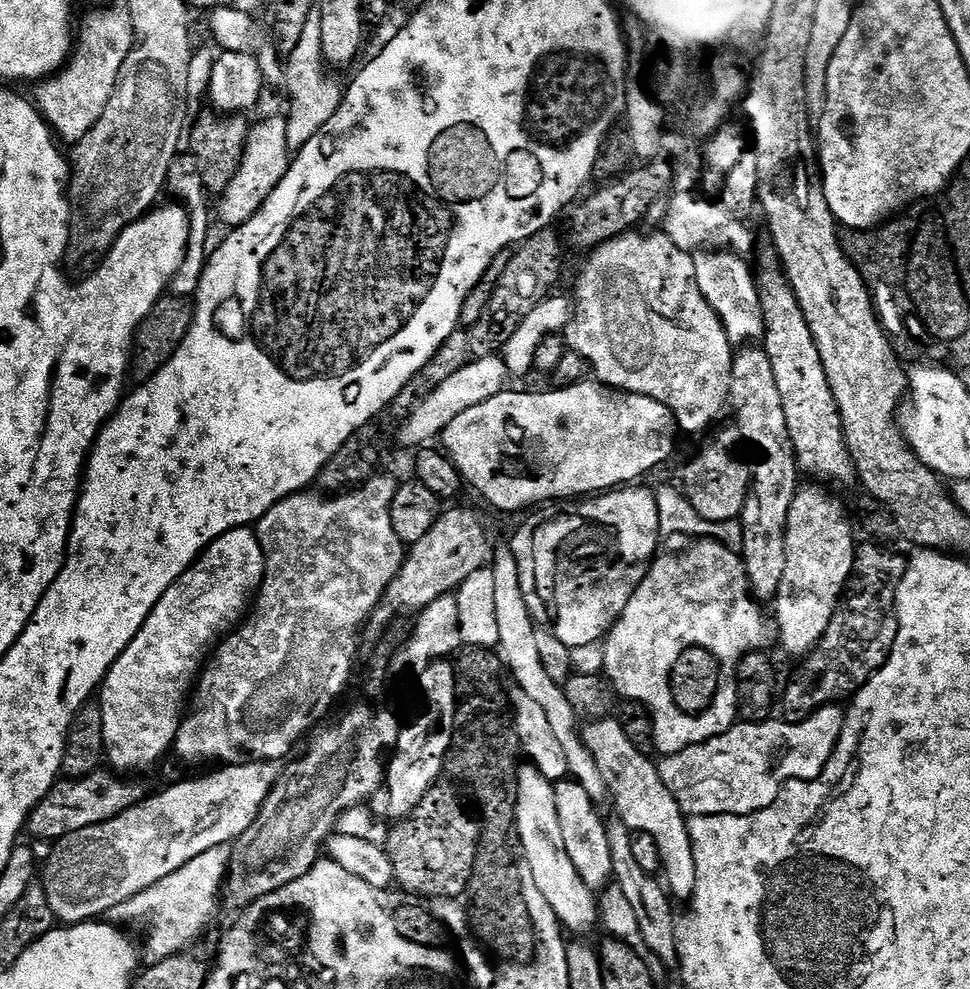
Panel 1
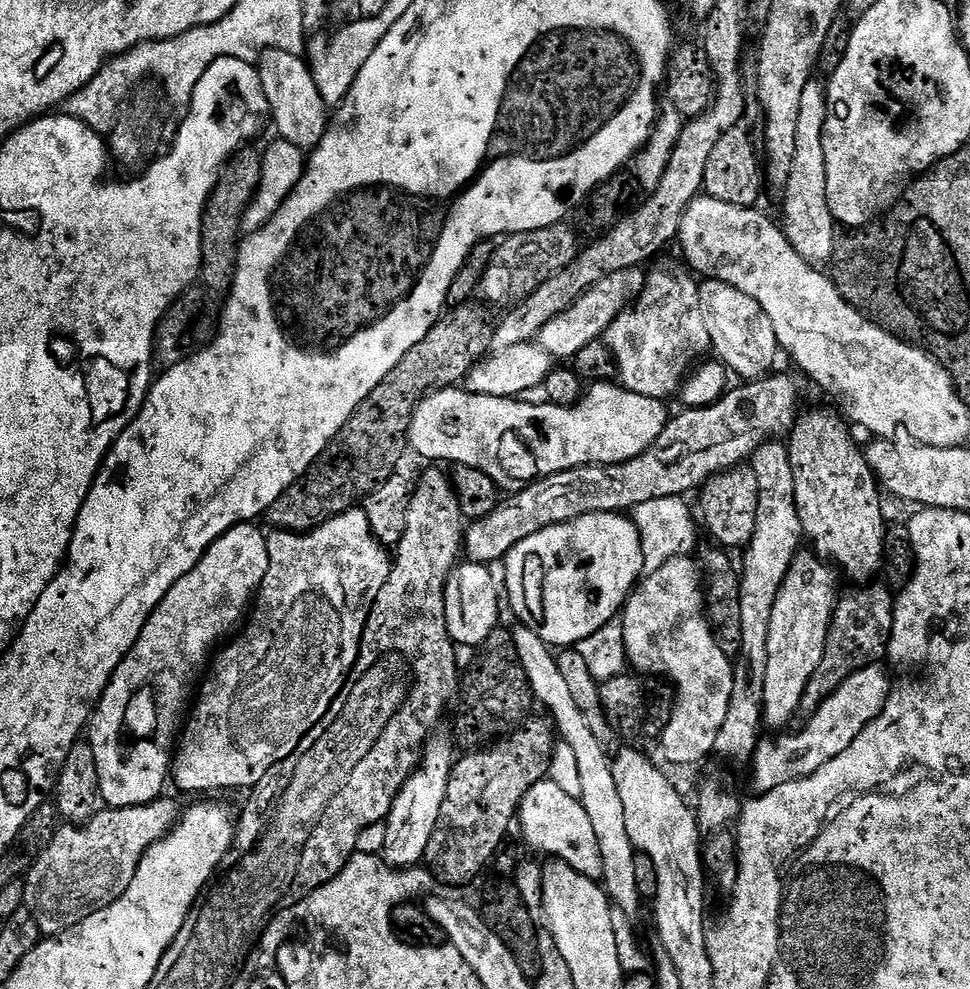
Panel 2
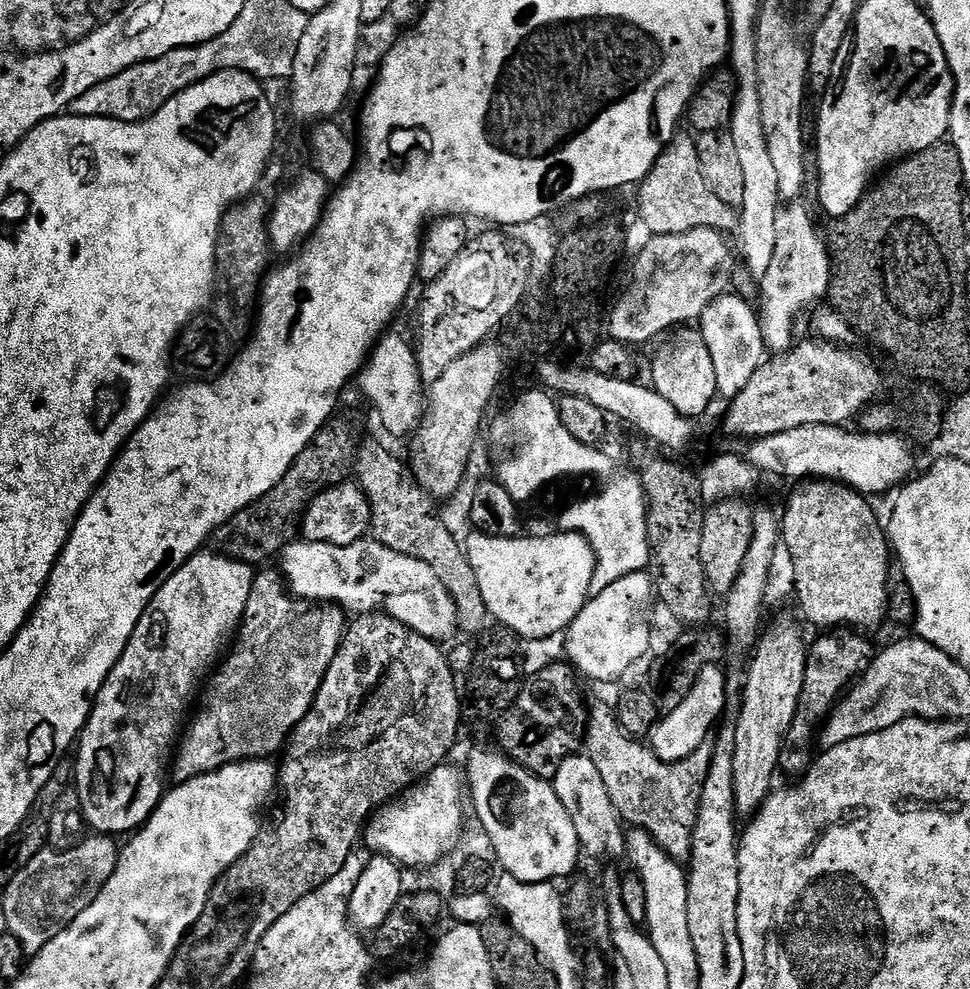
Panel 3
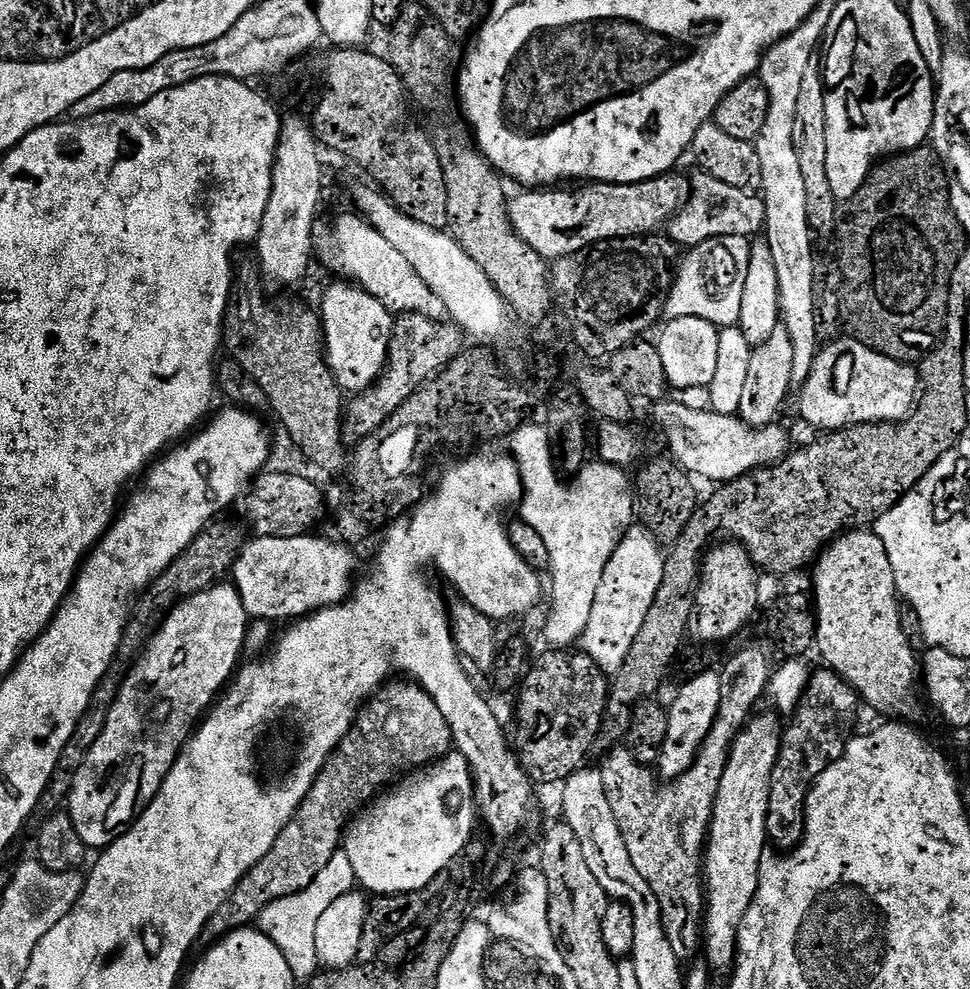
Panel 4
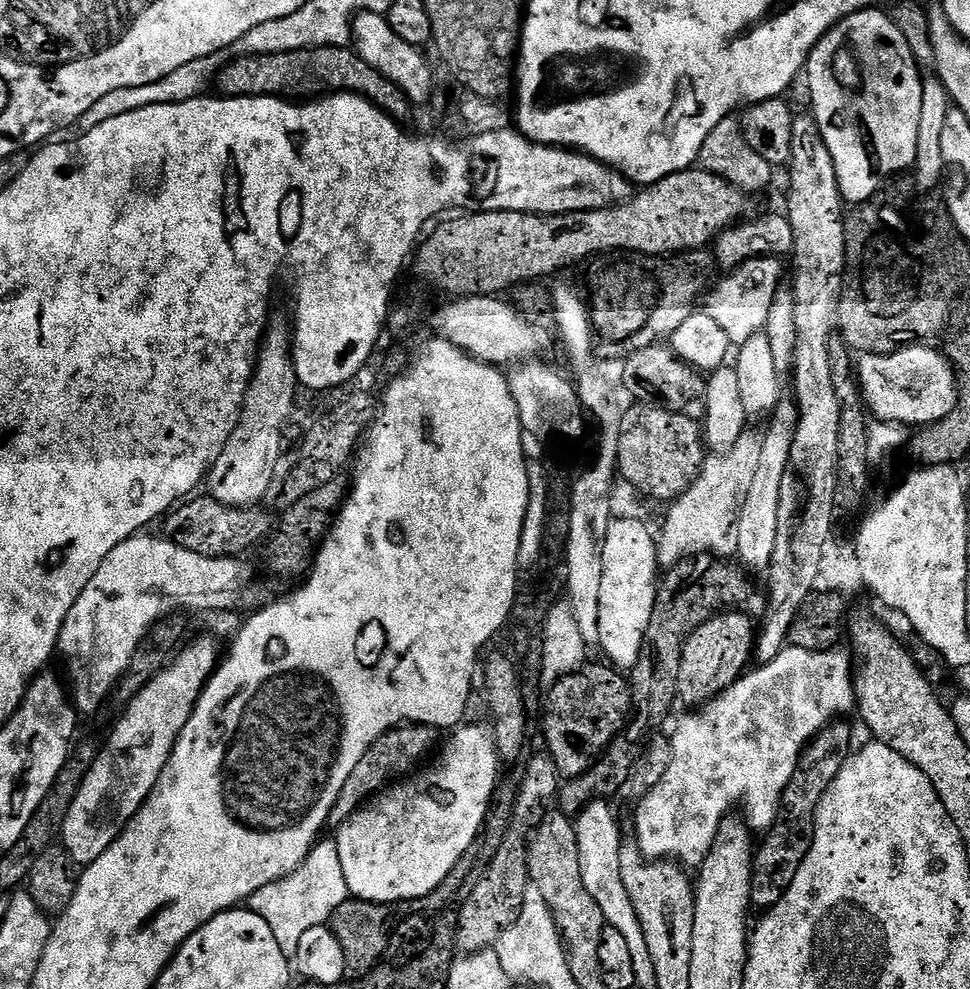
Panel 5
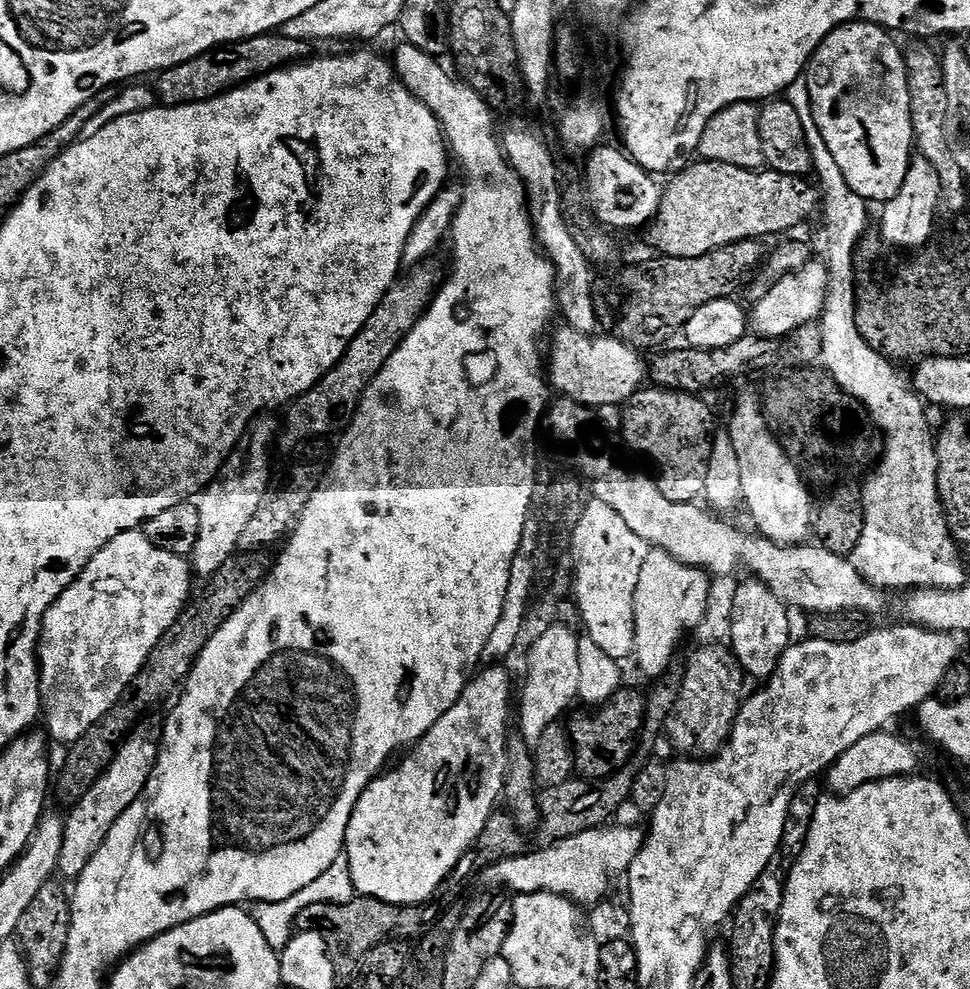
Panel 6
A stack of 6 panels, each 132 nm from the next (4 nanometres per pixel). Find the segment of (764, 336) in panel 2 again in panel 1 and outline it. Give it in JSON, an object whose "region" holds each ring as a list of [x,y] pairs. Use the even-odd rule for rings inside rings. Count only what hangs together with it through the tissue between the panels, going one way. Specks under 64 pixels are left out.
{"region":[[[704,250],[695,257],[698,290],[710,302],[734,346],[748,346],[764,335],[764,315],[760,309],[757,277],[748,269],[743,255],[731,250]]]}

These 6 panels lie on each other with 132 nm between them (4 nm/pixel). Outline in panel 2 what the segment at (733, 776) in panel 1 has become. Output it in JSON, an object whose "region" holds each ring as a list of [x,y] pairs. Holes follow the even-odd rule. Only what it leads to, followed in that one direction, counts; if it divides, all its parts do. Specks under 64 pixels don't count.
{"region":[[[875,663],[850,674],[850,678],[846,678],[838,690],[823,700],[815,714],[803,725],[801,732],[789,731],[777,735],[780,736],[777,740],[764,738],[757,743],[756,751],[750,759],[752,784],[757,788],[757,793],[763,794],[778,786],[786,786],[786,782],[801,780],[822,770],[826,762],[838,758],[838,754],[842,754],[842,750],[846,750],[850,742],[854,742],[854,738],[858,738],[858,734],[862,734],[862,730],[878,718],[894,687],[893,681],[888,681],[887,670],[880,667],[884,666]]]}

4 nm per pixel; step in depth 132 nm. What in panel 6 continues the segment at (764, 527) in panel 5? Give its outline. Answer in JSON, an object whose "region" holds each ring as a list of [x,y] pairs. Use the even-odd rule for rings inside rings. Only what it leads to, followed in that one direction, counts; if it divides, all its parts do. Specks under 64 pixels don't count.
{"region":[[[751,583],[742,585],[736,592],[730,647],[737,663],[751,679],[753,676],[759,682],[766,682],[776,672],[784,651],[790,647],[792,624],[788,621],[789,609],[775,594],[762,583]]]}

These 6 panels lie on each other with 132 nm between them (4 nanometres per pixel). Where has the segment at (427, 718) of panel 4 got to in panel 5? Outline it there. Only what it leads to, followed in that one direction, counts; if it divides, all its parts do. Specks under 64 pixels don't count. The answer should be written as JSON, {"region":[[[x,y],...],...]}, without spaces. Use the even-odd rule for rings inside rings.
{"region":[[[397,726],[389,728],[383,735],[377,737],[358,764],[354,766],[350,776],[346,778],[345,785],[342,786],[332,805],[331,819],[333,821],[336,819],[336,822],[343,821],[373,794],[379,793],[397,778],[410,773],[408,771],[431,750],[432,732],[433,729],[428,726]]]}

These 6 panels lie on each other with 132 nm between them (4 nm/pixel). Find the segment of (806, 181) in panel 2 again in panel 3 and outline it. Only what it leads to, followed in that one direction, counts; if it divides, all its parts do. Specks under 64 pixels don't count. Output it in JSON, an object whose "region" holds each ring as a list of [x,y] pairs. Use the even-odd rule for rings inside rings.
{"region":[[[792,202],[786,210],[781,210],[776,219],[776,237],[774,238],[774,259],[770,270],[759,281],[764,294],[764,309],[759,309],[760,329],[764,335],[764,347],[769,353],[783,354],[792,351],[796,336],[796,319],[811,304],[819,305],[827,297],[828,288],[832,285],[832,258],[822,232],[816,229],[816,220],[811,216],[809,205],[804,202]]]}

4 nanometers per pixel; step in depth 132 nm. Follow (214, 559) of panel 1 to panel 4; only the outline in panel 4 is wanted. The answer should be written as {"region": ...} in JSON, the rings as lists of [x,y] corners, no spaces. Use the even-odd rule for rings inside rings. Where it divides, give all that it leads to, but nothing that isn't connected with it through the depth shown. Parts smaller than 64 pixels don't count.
{"region":[[[217,582],[210,588],[195,592],[193,596],[185,597],[161,619],[159,628],[144,651],[127,669],[116,700],[108,711],[106,726],[76,771],[72,793],[66,801],[66,811],[85,849],[109,848],[118,837],[128,832],[137,816],[144,813],[148,803],[156,797],[198,721],[213,707],[214,701],[233,679],[241,663],[240,651],[246,648],[249,627],[250,617],[242,606],[238,590],[228,582]]]}

